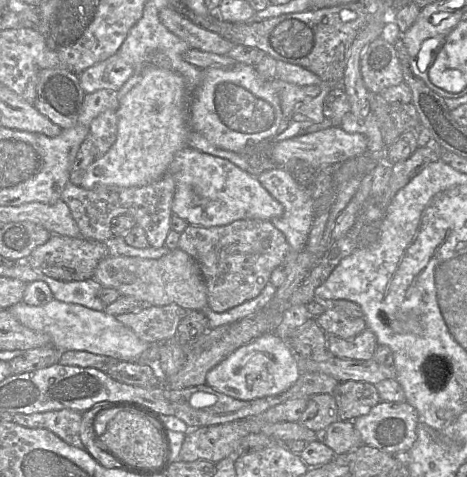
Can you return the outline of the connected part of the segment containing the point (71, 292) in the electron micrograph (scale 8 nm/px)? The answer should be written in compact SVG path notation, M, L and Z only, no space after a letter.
M39 274L39 280L49 286L55 300L79 304L96 311L104 311L106 307L98 297L102 286L93 278L82 281L60 281Z

